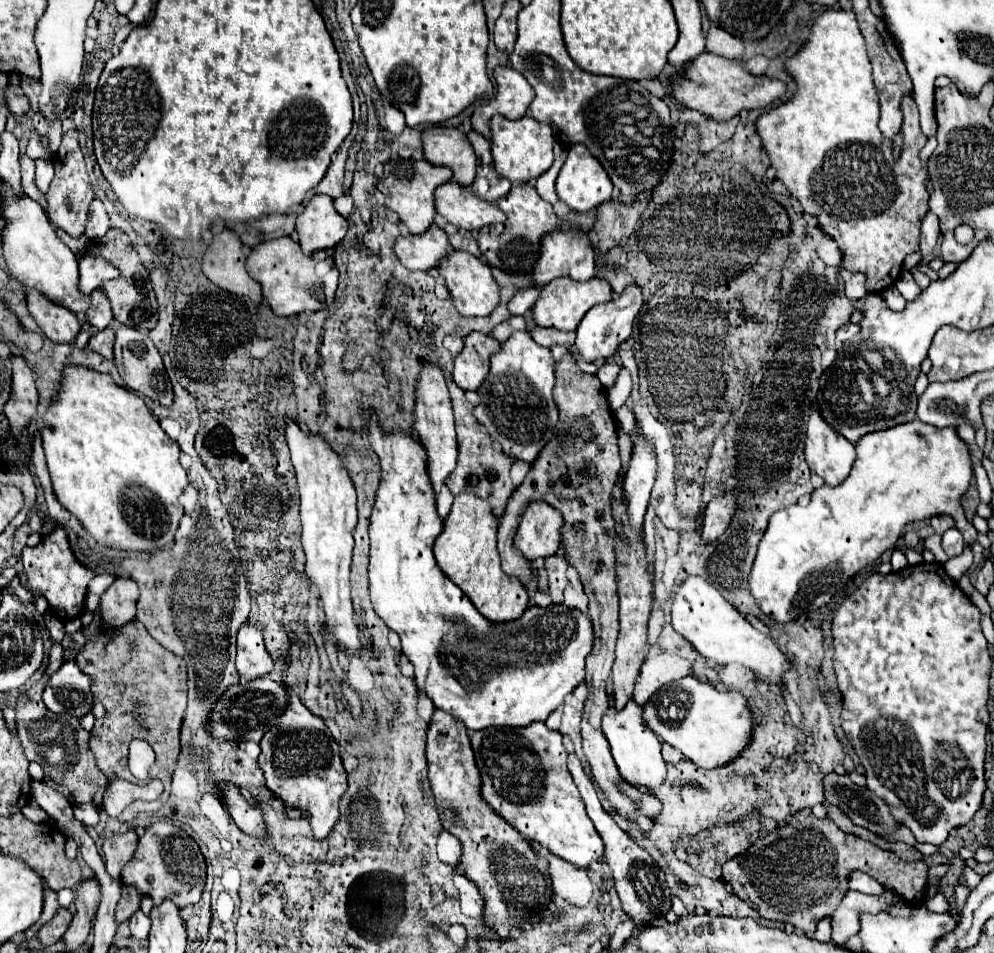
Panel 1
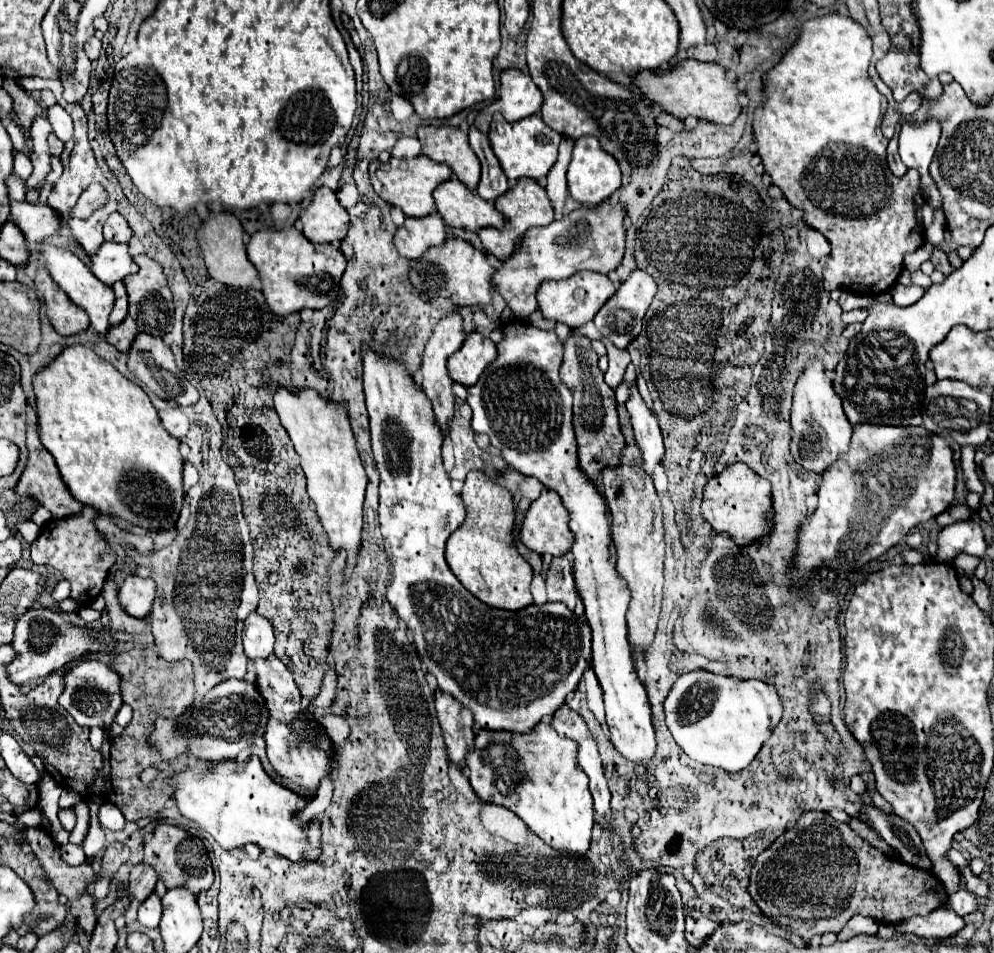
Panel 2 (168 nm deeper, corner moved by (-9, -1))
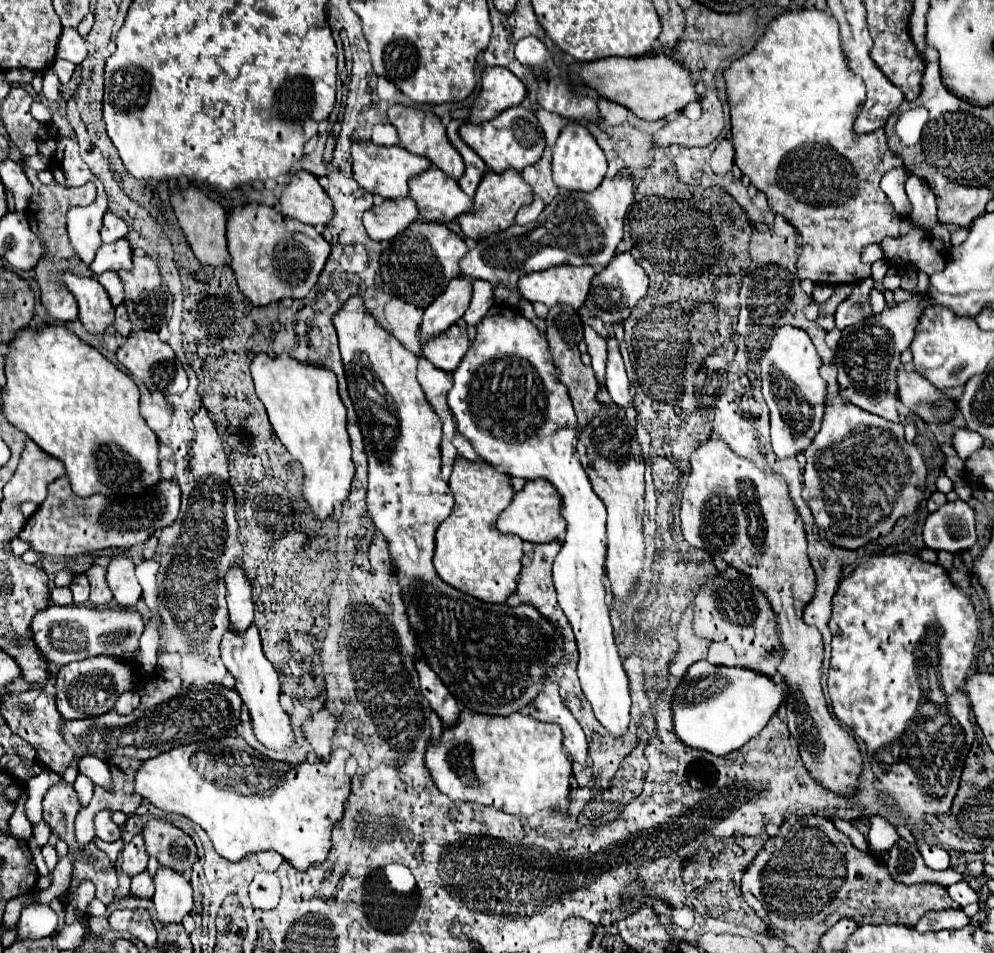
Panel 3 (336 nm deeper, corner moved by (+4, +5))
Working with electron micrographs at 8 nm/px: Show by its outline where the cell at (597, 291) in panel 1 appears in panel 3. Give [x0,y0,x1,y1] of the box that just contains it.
[518,265,596,311]

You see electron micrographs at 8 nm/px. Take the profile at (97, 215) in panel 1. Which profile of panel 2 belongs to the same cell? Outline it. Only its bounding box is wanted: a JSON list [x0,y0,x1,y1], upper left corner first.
[103,213,133,243]

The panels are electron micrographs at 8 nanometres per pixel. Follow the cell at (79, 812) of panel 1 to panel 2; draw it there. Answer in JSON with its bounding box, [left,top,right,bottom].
[99,803,125,831]

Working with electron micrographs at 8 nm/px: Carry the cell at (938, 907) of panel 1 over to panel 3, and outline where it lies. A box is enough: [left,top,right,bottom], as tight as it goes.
[948,881,978,907]

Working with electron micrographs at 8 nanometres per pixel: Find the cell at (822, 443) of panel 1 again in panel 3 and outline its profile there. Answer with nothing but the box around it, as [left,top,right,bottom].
[762,325,826,459]

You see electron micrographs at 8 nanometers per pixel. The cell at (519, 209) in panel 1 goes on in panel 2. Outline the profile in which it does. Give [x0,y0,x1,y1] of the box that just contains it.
[481,177,553,261]

